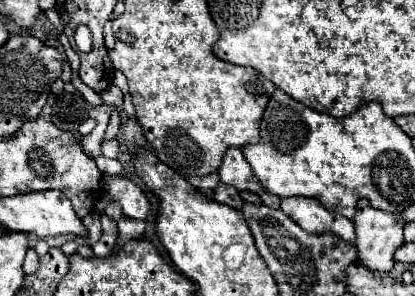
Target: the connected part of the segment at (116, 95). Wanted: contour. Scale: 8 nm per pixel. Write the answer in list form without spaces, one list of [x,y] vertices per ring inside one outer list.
[[[110,85],[110,91],[108,91],[108,89],[106,89],[106,91],[102,91],[102,93],[100,93],[100,97],[102,97],[102,101],[104,101],[104,103],[120,105],[120,101],[122,101],[122,91],[120,91],[116,85]]]

